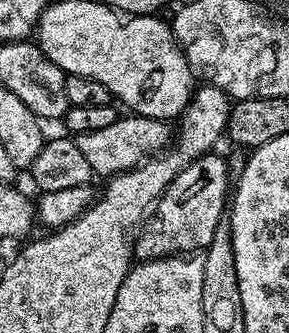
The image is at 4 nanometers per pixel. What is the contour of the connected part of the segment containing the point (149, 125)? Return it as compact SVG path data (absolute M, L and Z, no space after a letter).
M126 113L104 129L92 129L92 133L77 136L76 142L80 153L84 153L84 158L88 160L88 165L92 165L95 176L113 177L139 167L147 157L165 152L172 143L170 126L164 119Z

